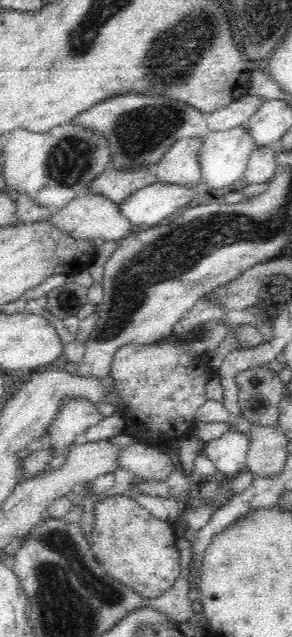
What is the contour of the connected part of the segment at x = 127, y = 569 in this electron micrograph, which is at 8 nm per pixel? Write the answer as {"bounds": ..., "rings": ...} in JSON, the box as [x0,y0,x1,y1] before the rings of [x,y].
{"bounds":[87,494,181,598],"rings":[[[126,494],[107,496],[93,506],[93,529],[87,536],[90,548],[98,564],[120,583],[134,589],[140,596],[154,598],[168,590],[179,577],[181,558],[177,547],[177,536],[171,520],[161,520],[144,509]]]}

